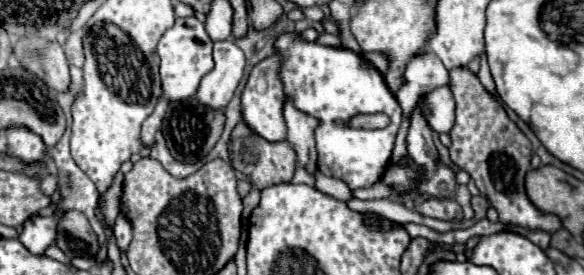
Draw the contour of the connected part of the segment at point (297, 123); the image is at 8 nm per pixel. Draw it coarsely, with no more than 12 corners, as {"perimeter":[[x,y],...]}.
{"perimeter":[[286,101],[288,141],[298,163],[316,171],[316,117]]}

